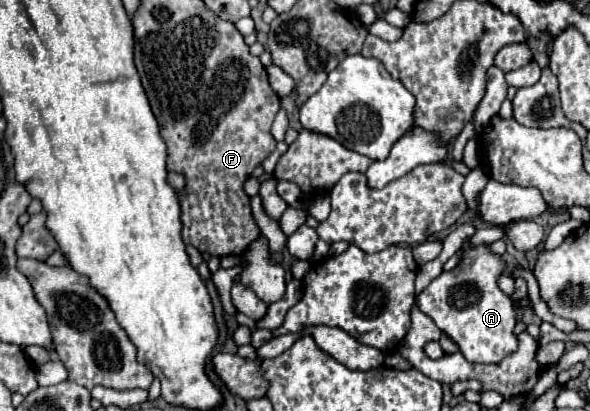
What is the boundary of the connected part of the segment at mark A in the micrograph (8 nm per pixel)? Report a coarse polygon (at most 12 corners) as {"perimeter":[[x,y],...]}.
{"perimeter":[[471,246],[417,306],[469,362],[517,350],[505,260]]}

